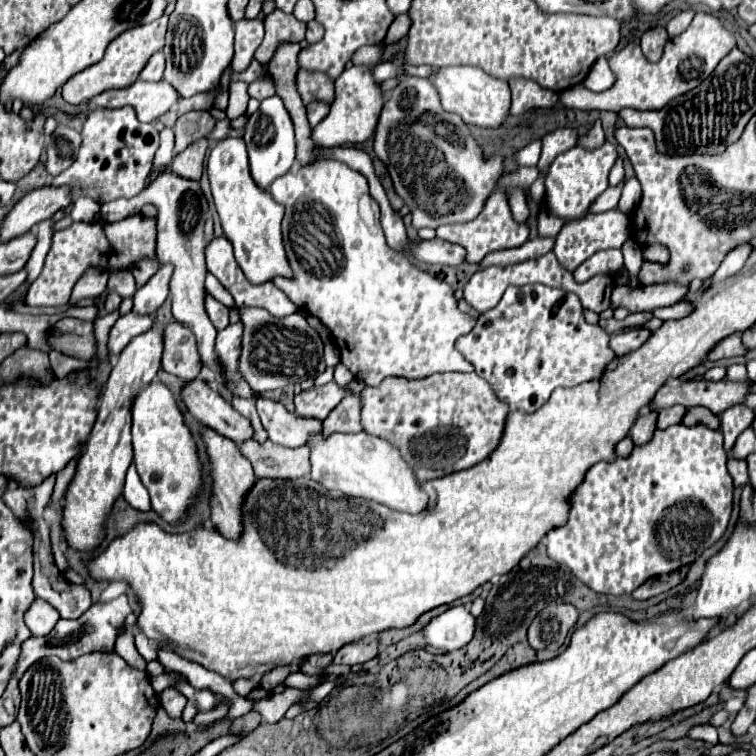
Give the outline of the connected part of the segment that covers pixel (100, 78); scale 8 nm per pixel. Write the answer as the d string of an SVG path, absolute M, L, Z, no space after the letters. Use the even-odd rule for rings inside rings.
M160 16L156 22L144 24L144 26L136 26L132 30L126 30L124 34L120 34L120 38L112 40L104 58L100 62L96 62L96 66L90 66L88 70L82 70L80 74L72 76L64 88L62 88L62 96L68 104L80 104L86 102L106 90L112 88L128 88L132 82L136 82L138 74L142 72L142 68L146 66L148 58L164 48L164 34L166 34L166 24L168 24L168 16Z

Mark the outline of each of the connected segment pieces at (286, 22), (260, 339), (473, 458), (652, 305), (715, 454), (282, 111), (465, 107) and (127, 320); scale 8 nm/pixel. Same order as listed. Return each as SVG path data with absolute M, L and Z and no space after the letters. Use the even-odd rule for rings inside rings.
M274 8L272 14L264 16L264 24L266 24L266 36L260 44L260 48L256 50L256 60L260 60L264 66L272 58L278 44L300 42L304 38L304 32L306 32L304 22L296 20L294 14L284 14L278 8Z
M240 308L244 322L244 340L240 356L240 374L248 380L252 390L264 392L284 388L290 382L298 384L306 378L316 378L324 372L326 364L322 358L322 340L314 328L308 326L306 316L294 312L286 318L274 318L264 308Z
M444 372L444 374L432 374L428 378L420 378L420 380L388 376L384 378L384 382L380 382L380 386L366 386L358 396L362 400L360 424L364 432L394 444L396 450L400 450L400 456L404 458L404 462L412 466L418 482L442 478L446 474L460 472L480 464L500 444L500 438L504 434L504 420L512 412L508 402L496 398L496 394L492 394L492 386L480 380L480 376L474 372L470 374Z
M622 284L612 290L611 303L628 312L642 312L642 310L656 310L660 306L672 306L680 298L684 298L688 286L680 284L650 284L650 286L630 286Z
M674 424L666 430L658 430L654 432L652 440L646 442L644 446L634 446L632 454L626 458L614 458L610 462L596 462L588 472L584 482L572 492L568 504L570 504L570 512L568 512L568 522L564 526L552 528L546 536L544 536L544 544L548 550L548 556L562 566L568 566L572 570L572 574L584 582L588 588L592 588L594 592L600 594L632 594L640 584L644 584L648 578L656 576L656 574L668 574L674 570L680 570L682 566L690 566L706 548L710 548L724 532L732 514L732 476L726 470L726 450L724 450L724 440L722 440L722 432L720 430L710 430L708 426L684 426L684 424Z
M270 96L264 98L260 102L260 108L256 110L256 114L252 114L246 122L246 130L244 130L244 140L248 146L248 154L250 154L250 172L252 178L256 178L256 184L260 188L268 188L272 184L272 180L276 180L278 176L286 174L294 162L294 126L292 126L292 118L282 102L282 98Z
M438 66L430 74L430 82L436 88L442 108L446 112L458 114L466 124L476 124L482 128L496 128L504 122L510 108L510 88L506 82L496 80L484 70L474 66Z
M126 314L116 320L116 324L110 330L108 336L108 352L122 352L122 348L138 334L148 330L152 326L152 316L138 316L138 314Z

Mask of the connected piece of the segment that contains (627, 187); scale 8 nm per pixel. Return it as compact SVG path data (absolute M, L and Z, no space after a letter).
M630 178L624 184L624 190L622 190L622 198L618 202L618 208L628 214L628 212L632 212L636 208L638 202L640 202L640 182L636 178Z

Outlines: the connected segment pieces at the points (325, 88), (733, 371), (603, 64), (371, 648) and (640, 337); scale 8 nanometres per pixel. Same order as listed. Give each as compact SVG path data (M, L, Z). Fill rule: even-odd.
M298 70L296 74L296 90L300 94L305 106L312 100L334 100L334 82L322 72L308 72Z
M732 364L732 366L728 366L726 378L728 378L728 380L734 380L734 382L746 382L746 380L748 380L748 376L746 376L746 366L744 366L744 364Z
M602 56L602 58L596 60L592 70L588 72L588 76L584 80L584 86L594 90L594 92L602 92L602 90L608 90L612 86L612 82L614 82L614 74L608 68L608 60Z
M364 640L362 644L352 642L342 646L336 654L332 664L346 664L346 666L354 666L354 664L364 664L368 660L372 660L378 654L378 640Z
M630 328L614 334L610 338L610 348L616 352L616 356L624 356L624 354L630 354L632 350L638 350L650 336L652 332L646 328Z

